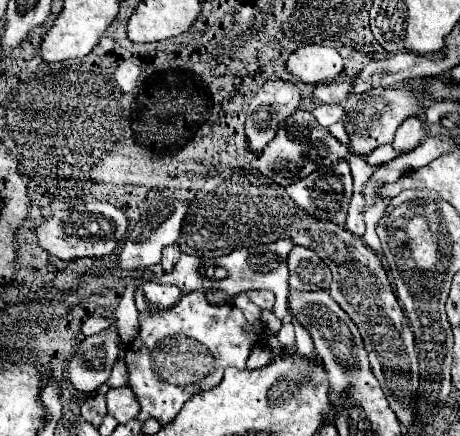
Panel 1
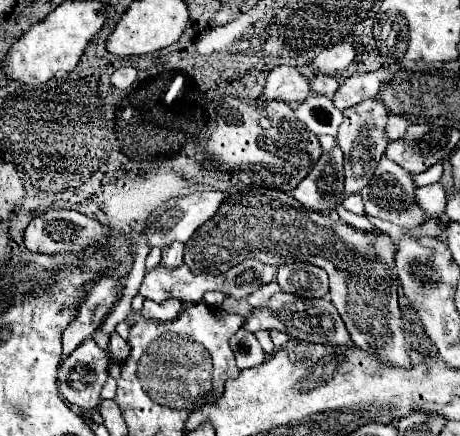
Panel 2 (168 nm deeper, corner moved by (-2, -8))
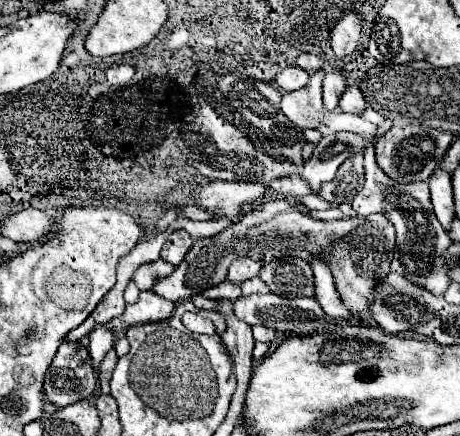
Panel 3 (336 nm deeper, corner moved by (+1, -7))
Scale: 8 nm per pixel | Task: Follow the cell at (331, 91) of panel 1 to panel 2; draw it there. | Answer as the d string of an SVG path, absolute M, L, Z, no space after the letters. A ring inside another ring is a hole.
M315 74L311 78L311 92L315 92L315 94L325 94L331 98L337 92L335 88L339 88L339 82L331 74Z

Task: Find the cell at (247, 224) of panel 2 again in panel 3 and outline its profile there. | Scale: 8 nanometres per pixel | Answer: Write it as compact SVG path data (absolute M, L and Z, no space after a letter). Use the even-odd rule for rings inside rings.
M266 195L258 203L258 209L236 221L236 227L228 227L214 237L196 239L172 275L158 281L152 291L170 301L194 297L226 281L230 263L240 257L252 257L258 263L270 263L272 259L284 257L300 257L308 263L314 259L326 259L344 307L354 313L358 321L364 321L370 315L378 283L382 283L382 277L390 273L394 239L394 227L384 215L356 215L344 221L320 221L302 213L298 205L292 205L286 199Z

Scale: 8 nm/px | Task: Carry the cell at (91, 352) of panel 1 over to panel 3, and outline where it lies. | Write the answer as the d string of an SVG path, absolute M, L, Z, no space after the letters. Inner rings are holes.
M64 341L46 373L46 399L58 407L66 407L76 401L92 399L96 385L98 377L88 349L80 343Z

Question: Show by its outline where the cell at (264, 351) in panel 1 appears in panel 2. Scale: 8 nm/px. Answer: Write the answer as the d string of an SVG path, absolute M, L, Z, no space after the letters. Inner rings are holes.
M239 328L233 338L229 338L229 346L233 348L239 370L253 368L265 360L265 352L263 352L261 344L257 342L255 334L251 334L243 328Z

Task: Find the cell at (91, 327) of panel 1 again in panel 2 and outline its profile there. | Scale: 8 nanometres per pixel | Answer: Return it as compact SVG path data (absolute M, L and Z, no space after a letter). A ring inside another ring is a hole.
M113 332L113 334L111 334L109 348L111 348L111 356L113 356L115 364L123 364L123 362L125 362L125 358L129 356L129 344L127 344L127 340L123 340L117 332Z

